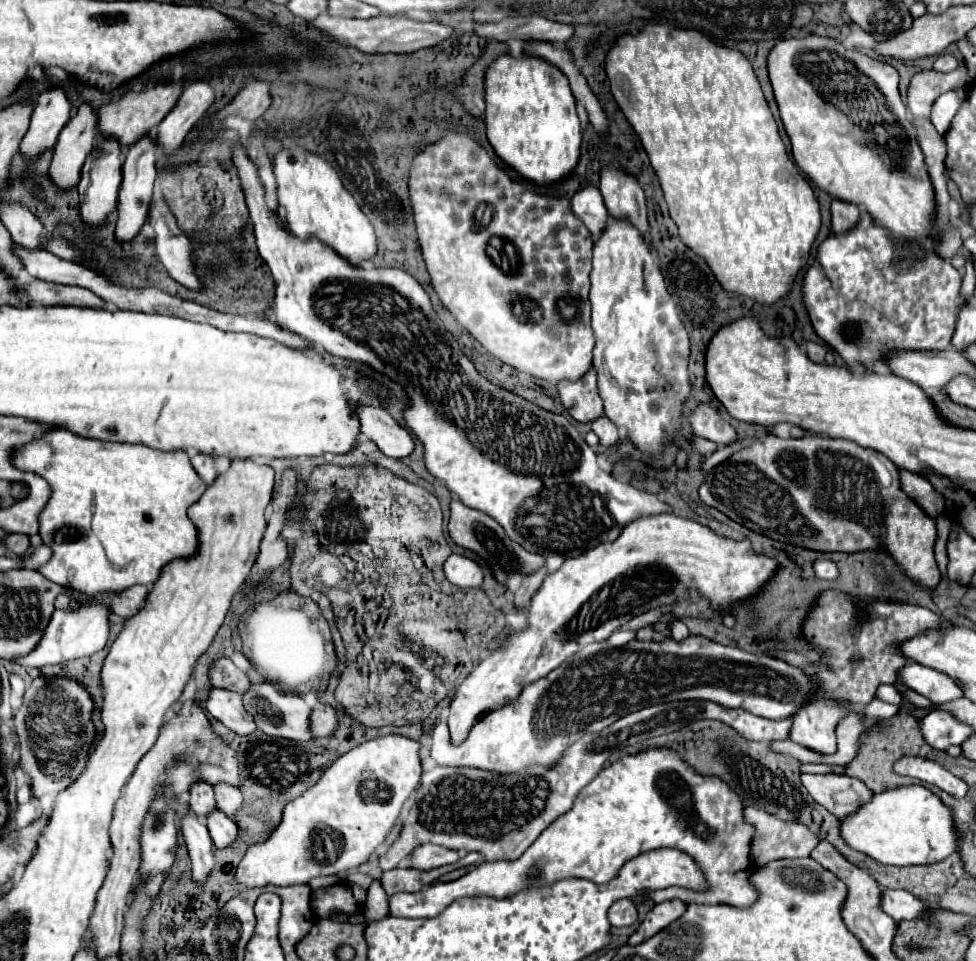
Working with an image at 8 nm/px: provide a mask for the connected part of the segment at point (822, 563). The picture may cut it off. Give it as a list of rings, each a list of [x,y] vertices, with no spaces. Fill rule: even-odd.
[[[826,557],[816,559],[816,561],[812,563],[812,569],[814,569],[816,577],[820,577],[820,579],[828,579],[828,581],[838,579],[838,575],[840,575],[838,565],[836,565],[832,559],[826,559]]]

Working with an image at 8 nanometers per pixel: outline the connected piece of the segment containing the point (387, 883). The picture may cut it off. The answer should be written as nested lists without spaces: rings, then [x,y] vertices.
[[[458,863],[456,865],[450,865],[450,867],[440,867],[440,869],[432,869],[428,873],[416,873],[416,869],[392,869],[392,871],[386,871],[380,879],[384,891],[388,895],[396,895],[396,893],[416,893],[420,891],[422,887],[434,883],[440,875],[448,873],[448,871],[454,871],[458,869]]]

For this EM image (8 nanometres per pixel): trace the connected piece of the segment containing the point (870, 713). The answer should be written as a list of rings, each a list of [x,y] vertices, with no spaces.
[[[874,697],[874,700],[871,705],[866,705],[861,713],[866,717],[866,719],[888,719],[898,713],[899,707],[880,701],[877,697]]]

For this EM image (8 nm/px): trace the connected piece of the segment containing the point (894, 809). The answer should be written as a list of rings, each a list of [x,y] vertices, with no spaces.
[[[910,785],[910,787],[896,787],[890,791],[876,793],[870,803],[862,805],[858,813],[852,813],[846,821],[842,821],[842,835],[846,837],[848,845],[870,855],[872,859],[884,863],[884,865],[896,865],[896,867],[908,867],[908,865],[932,865],[938,861],[944,861],[948,855],[952,855],[958,849],[960,843],[960,831],[954,823],[952,809],[930,789],[922,785]]]

